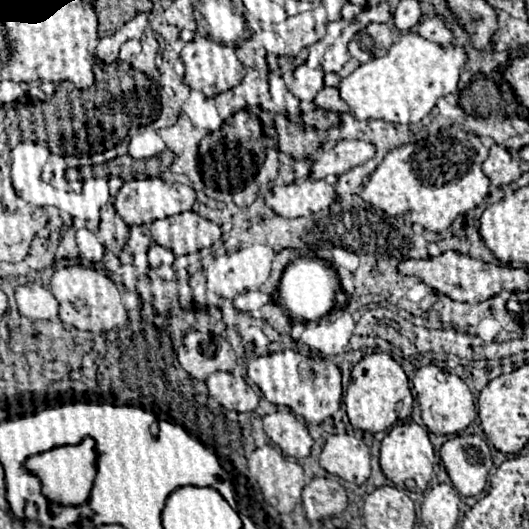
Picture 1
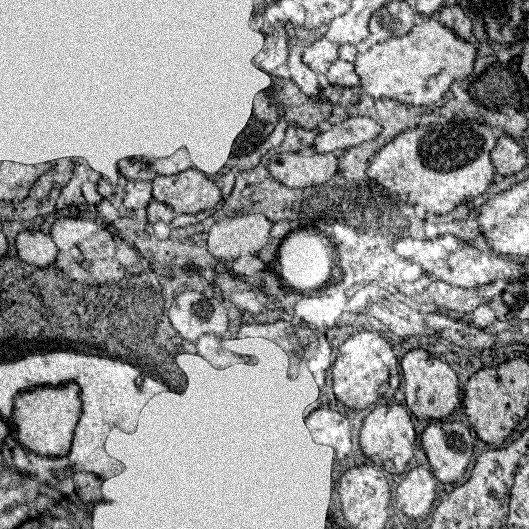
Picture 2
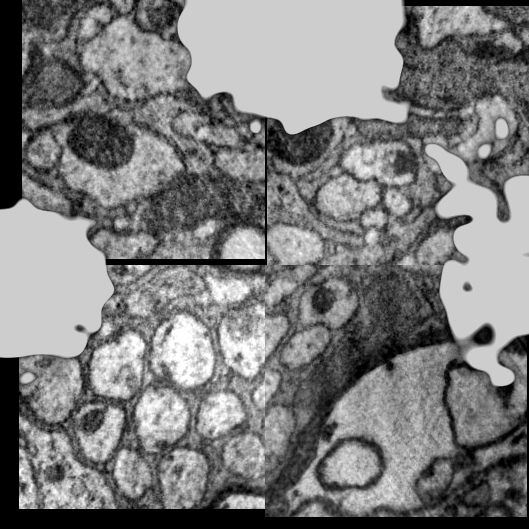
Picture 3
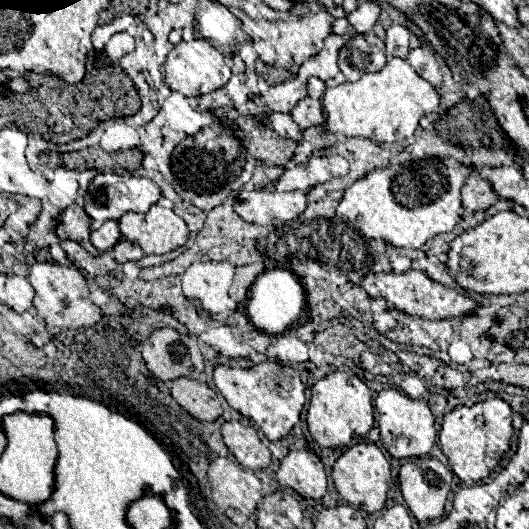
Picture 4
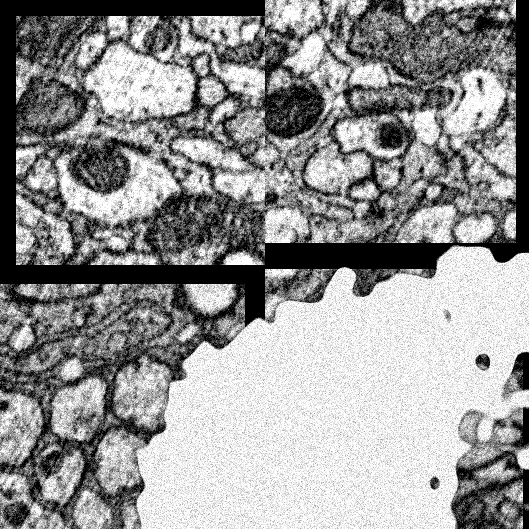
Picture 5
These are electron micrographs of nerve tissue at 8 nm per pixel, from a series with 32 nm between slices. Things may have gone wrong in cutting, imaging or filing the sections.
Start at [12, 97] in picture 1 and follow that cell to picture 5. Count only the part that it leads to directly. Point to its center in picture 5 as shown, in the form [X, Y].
[497, 15]

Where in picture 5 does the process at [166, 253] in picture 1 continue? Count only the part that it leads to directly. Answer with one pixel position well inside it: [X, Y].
[366, 190]

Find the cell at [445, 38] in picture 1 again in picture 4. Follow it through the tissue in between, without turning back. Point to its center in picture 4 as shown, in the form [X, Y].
[426, 64]

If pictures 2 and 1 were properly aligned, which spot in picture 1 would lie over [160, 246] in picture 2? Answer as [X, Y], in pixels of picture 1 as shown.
[161, 289]

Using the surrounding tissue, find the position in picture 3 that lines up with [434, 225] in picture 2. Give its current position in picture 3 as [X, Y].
[115, 219]

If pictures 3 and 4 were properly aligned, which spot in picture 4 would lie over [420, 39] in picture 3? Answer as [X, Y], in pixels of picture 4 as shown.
[81, 72]

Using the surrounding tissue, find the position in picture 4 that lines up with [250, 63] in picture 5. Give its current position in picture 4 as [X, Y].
[265, 84]

